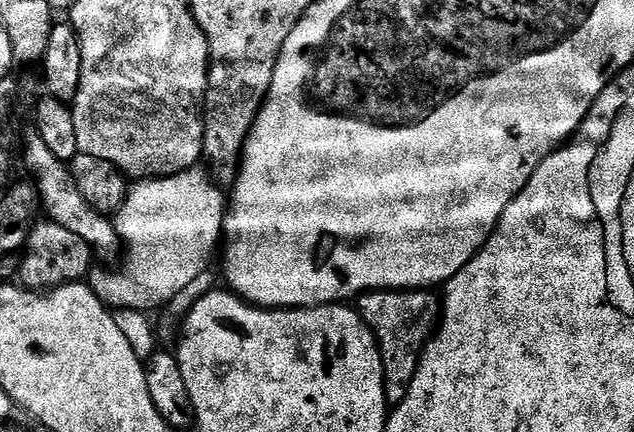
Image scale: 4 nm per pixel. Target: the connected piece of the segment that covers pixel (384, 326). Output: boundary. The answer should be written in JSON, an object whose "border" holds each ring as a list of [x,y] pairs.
{"border":[[[380,288],[377,292],[364,292],[358,297],[357,311],[379,343],[388,397],[395,402],[403,400],[417,374],[419,363],[423,361],[423,349],[440,323],[440,297],[431,290]]]}

